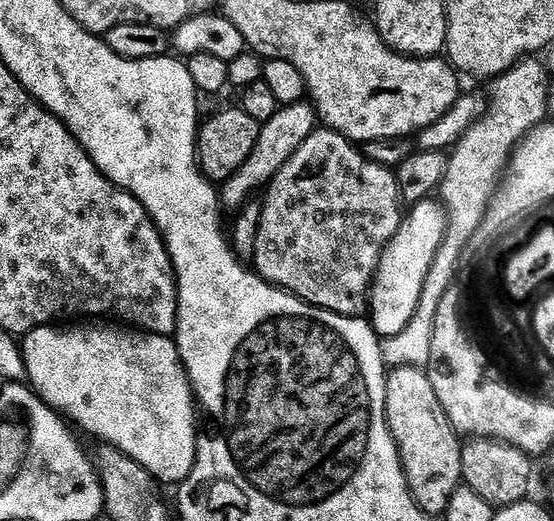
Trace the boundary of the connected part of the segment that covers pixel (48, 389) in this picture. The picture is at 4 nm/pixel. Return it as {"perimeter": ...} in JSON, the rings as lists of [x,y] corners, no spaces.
{"perimeter":[[[78,322],[73,326],[47,326],[29,332],[20,344],[29,387],[63,417],[71,416],[92,435],[99,436],[99,441],[113,444],[128,454],[128,458],[146,469],[155,481],[185,480],[192,467],[190,431],[194,428],[196,397],[177,343],[168,336],[131,330],[126,326],[105,328],[102,324],[105,323]]]}

